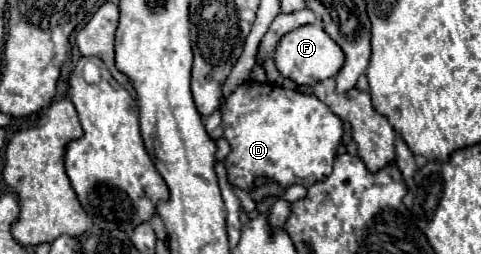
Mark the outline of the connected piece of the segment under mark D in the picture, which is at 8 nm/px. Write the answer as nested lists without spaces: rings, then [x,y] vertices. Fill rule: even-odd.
[[[243,82],[229,96],[223,96],[221,114],[223,114],[223,128],[225,128],[223,138],[231,146],[231,152],[225,158],[225,168],[233,188],[249,192],[253,190],[253,182],[257,178],[269,178],[281,184],[283,188],[289,188],[293,184],[301,184],[309,188],[331,174],[335,152],[343,136],[343,124],[315,96],[305,96],[299,94],[297,90],[287,90],[265,82]]]

